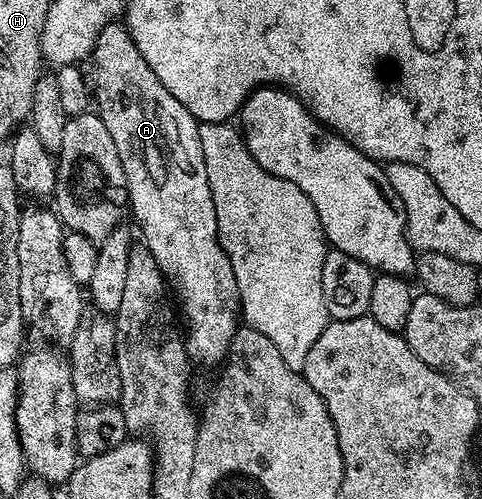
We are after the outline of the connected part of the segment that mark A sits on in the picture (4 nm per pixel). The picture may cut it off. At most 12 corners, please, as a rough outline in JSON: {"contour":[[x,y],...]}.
{"contour":[[122,22],[93,103],[188,358],[239,326],[199,123]]}

